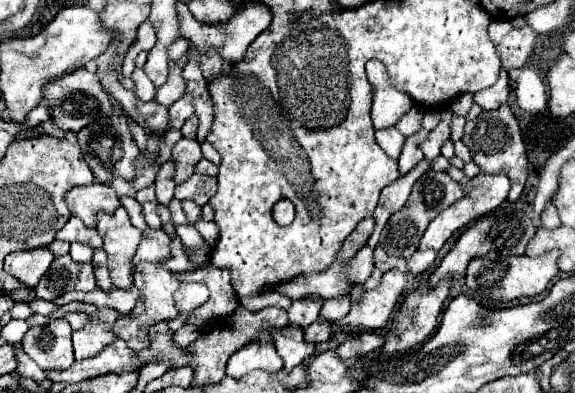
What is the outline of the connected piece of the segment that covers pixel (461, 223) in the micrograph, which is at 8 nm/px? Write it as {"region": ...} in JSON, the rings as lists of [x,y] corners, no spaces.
{"region":[[[480,173],[478,177],[470,179],[470,181],[464,185],[464,191],[470,193],[470,195],[466,195],[464,199],[456,201],[454,205],[450,205],[446,211],[442,211],[442,213],[428,225],[424,237],[422,237],[420,245],[418,245],[420,251],[424,251],[424,249],[440,251],[440,249],[444,247],[444,243],[446,243],[460,227],[466,227],[466,225],[470,225],[472,221],[476,221],[476,219],[484,217],[486,213],[494,211],[496,207],[500,207],[500,205],[506,201],[506,197],[508,197],[510,179],[508,179],[506,175],[484,175],[484,173]]]}

